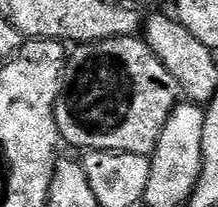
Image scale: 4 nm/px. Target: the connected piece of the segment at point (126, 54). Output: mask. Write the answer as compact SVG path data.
M117 36L111 40L98 40L94 44L80 44L73 49L72 55L68 60L68 67L64 77L64 87L61 97L56 106L56 120L58 122L58 134L63 141L66 140L74 148L82 148L81 150L93 150L95 152L131 152L132 154L140 154L141 156L153 156L160 134L164 130L164 126L168 122L168 118L172 114L175 104L179 103L180 89L176 78L172 78L172 74L168 74L168 70L164 66L164 62L160 62L160 58L156 58L156 54L146 44L145 39L133 36Z

